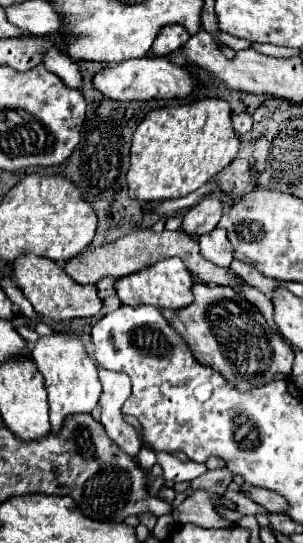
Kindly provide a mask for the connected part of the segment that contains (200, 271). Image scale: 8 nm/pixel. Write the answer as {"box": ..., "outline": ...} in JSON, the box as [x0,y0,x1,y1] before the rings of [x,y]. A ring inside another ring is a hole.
{"box":[65,229,241,295],"outline":[[[141,229],[141,231],[133,231],[125,237],[121,237],[119,241],[115,243],[109,243],[109,245],[101,245],[93,251],[85,251],[81,255],[77,255],[75,259],[67,261],[65,265],[65,271],[67,275],[71,275],[79,285],[95,285],[99,279],[103,277],[113,277],[113,279],[119,279],[119,277],[127,277],[127,275],[133,275],[135,271],[143,271],[151,265],[155,265],[159,259],[167,259],[167,257],[179,257],[183,259],[185,267],[191,271],[191,275],[201,281],[201,283],[207,283],[207,285],[225,285],[225,287],[233,287],[239,295],[241,295],[241,281],[229,273],[229,269],[223,269],[223,267],[215,267],[211,261],[205,261],[201,255],[199,255],[199,241],[191,235],[185,235],[181,231],[161,231],[161,233],[155,233],[151,229]]]}

